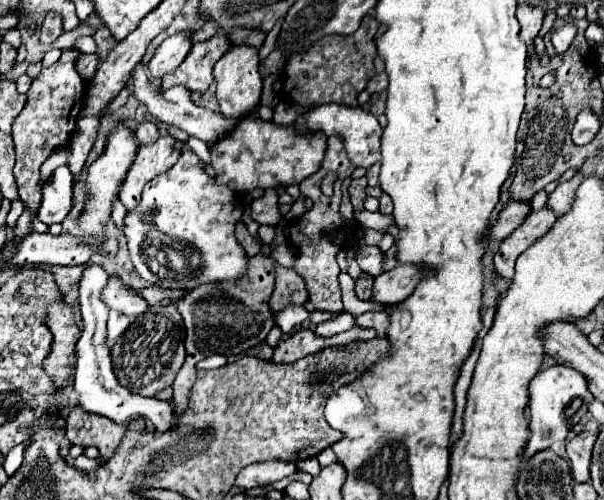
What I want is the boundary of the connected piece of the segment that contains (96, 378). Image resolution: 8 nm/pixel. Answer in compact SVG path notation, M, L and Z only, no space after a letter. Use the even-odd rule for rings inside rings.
M91 262L85 264L85 270L83 270L83 276L79 282L79 306L81 306L85 328L77 342L77 372L75 372L75 380L73 380L73 386L79 396L79 404L91 414L105 414L107 410L111 410L111 420L119 422L119 424L131 422L135 418L147 418L155 424L157 432L165 432L165 430L169 430L169 426L173 426L173 406L169 402L163 402L157 398L145 398L139 394L131 394L117 382L117 378L113 374L109 348L105 344L105 336L107 336L105 324L107 324L109 310L101 300L101 290L105 288L107 280L109 280L109 276L101 266L91 264Z

